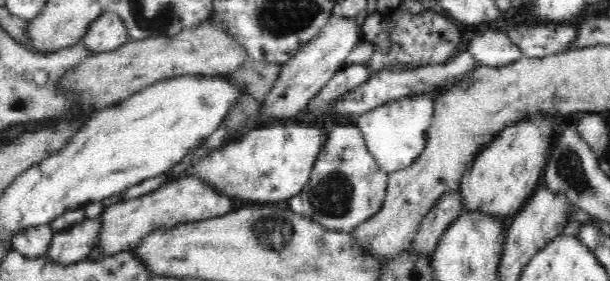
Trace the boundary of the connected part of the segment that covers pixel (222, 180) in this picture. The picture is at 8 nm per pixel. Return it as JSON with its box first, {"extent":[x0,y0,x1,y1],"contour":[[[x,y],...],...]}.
{"extent":[183,121,327,202],"contour":[[[294,121],[276,127],[255,128],[237,142],[230,142],[214,152],[194,161],[183,176],[198,178],[214,192],[233,196],[245,202],[279,202],[299,194],[309,180],[314,163],[323,149],[327,135],[323,125],[310,125]]]}

